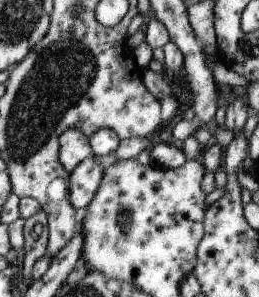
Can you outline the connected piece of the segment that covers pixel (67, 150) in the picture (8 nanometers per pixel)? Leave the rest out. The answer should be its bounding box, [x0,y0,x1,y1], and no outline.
[57,128,92,173]

